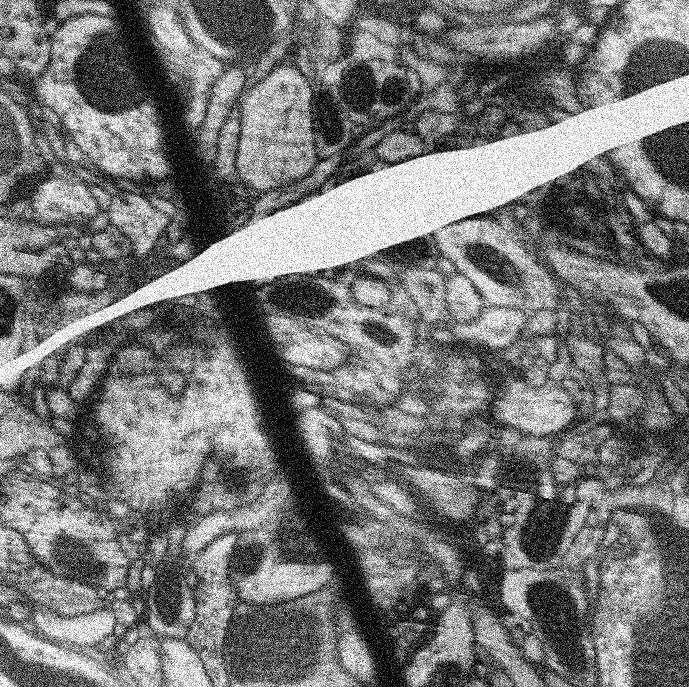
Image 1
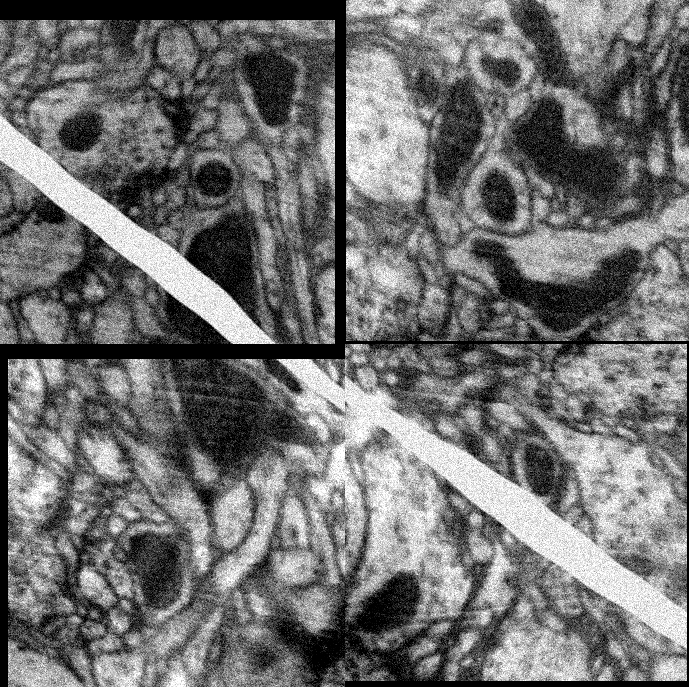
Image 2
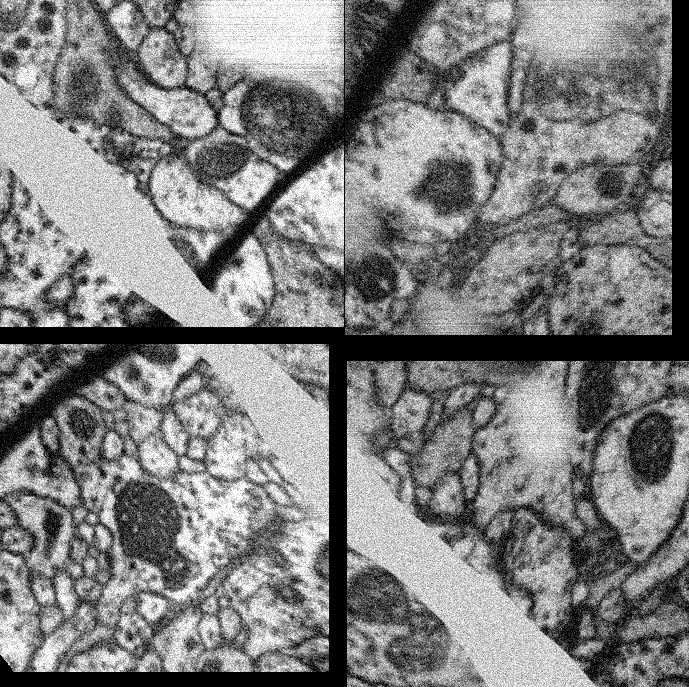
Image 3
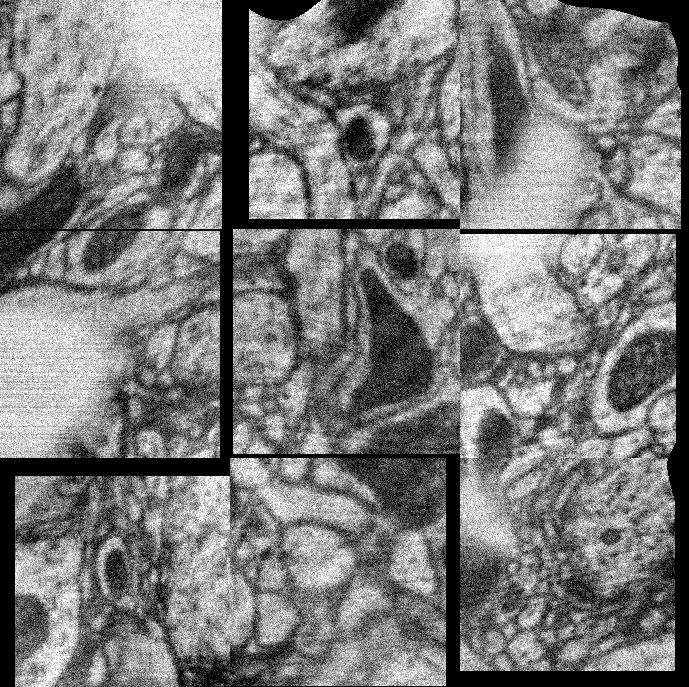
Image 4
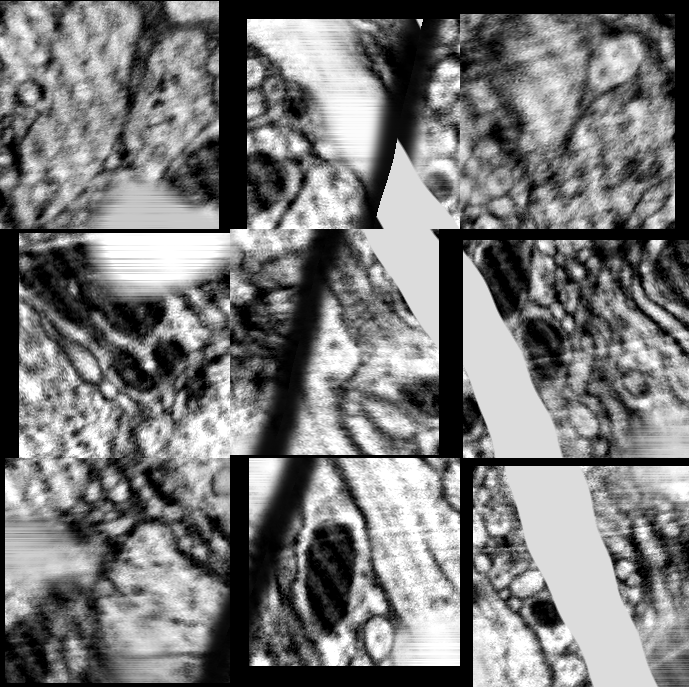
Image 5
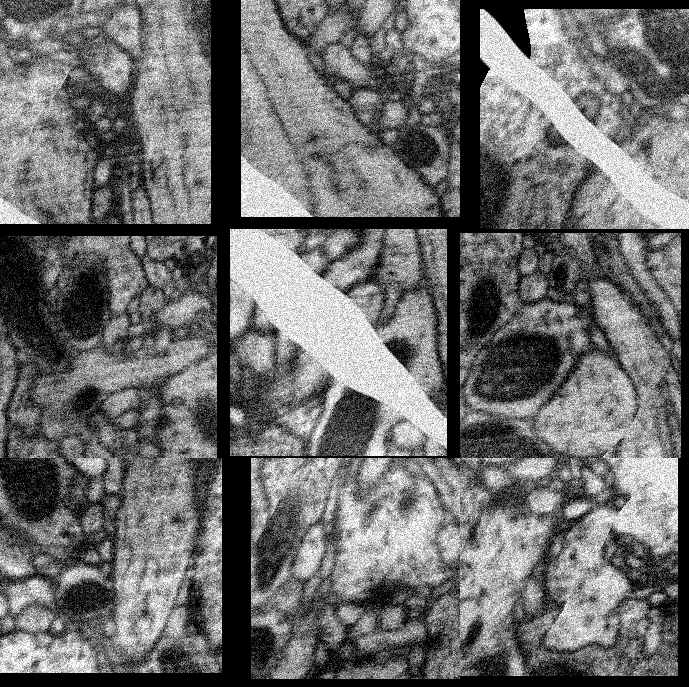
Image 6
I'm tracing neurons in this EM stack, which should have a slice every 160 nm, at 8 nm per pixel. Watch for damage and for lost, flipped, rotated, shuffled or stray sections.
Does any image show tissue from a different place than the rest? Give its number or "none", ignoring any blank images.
3

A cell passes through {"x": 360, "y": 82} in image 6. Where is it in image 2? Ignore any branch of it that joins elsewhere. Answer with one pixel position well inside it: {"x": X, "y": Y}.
{"x": 234, "y": 514}

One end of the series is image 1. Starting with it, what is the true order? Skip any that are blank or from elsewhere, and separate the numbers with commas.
1, 2, 4, 5, 6

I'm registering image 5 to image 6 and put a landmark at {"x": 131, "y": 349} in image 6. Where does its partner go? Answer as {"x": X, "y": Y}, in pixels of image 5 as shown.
{"x": 557, "y": 341}

